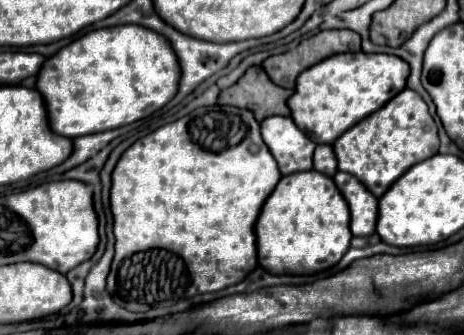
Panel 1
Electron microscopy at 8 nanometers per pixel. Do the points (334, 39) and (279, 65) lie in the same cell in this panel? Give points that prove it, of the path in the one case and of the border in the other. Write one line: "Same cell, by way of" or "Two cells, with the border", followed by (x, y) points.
Same cell, by way of (306, 53)

